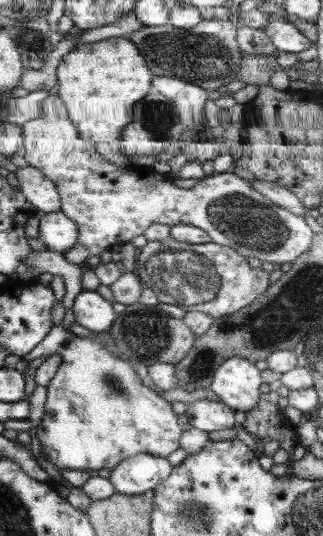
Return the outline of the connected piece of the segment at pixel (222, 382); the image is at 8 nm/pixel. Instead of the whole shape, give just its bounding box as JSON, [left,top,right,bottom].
[209,357,260,412]

